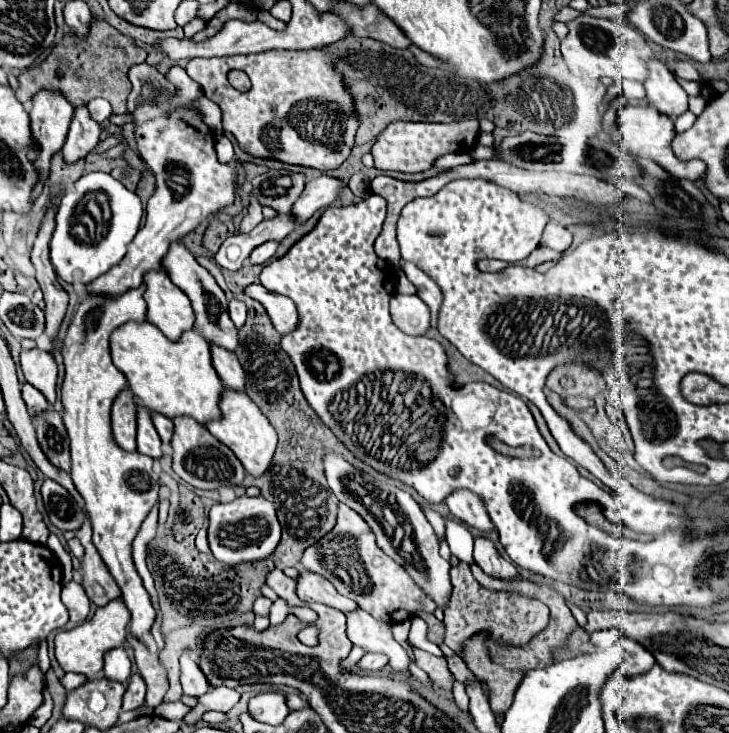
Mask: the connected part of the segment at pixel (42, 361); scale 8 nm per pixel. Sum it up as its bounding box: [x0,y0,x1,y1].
[19,349,57,403]

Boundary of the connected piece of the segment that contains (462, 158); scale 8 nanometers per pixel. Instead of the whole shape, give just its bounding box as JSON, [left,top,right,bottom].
[435,153,473,171]

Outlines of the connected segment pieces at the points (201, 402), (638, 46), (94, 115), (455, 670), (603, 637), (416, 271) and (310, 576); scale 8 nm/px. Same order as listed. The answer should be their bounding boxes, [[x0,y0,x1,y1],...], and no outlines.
[[111,321,223,423],[561,13,653,88],[87,99,111,121],[443,655,469,683],[591,629,621,647],[403,261,443,327],[297,569,357,611]]

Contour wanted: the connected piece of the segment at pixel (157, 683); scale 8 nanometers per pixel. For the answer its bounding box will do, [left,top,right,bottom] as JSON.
[127,634,167,709]

